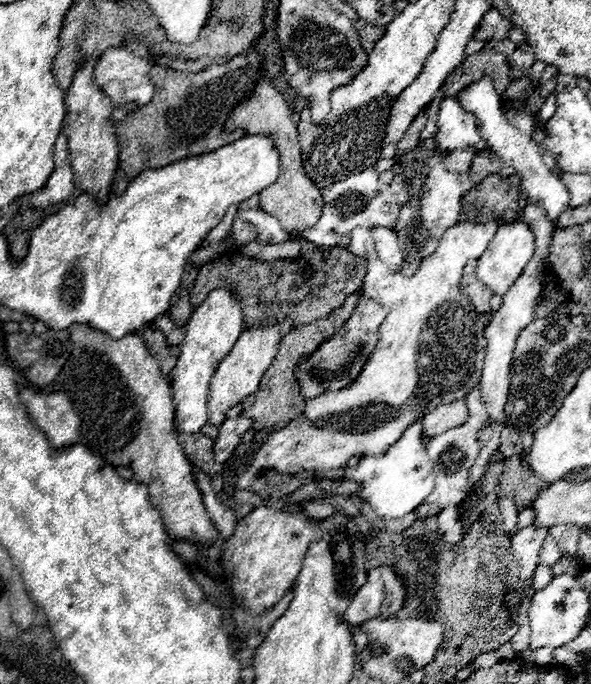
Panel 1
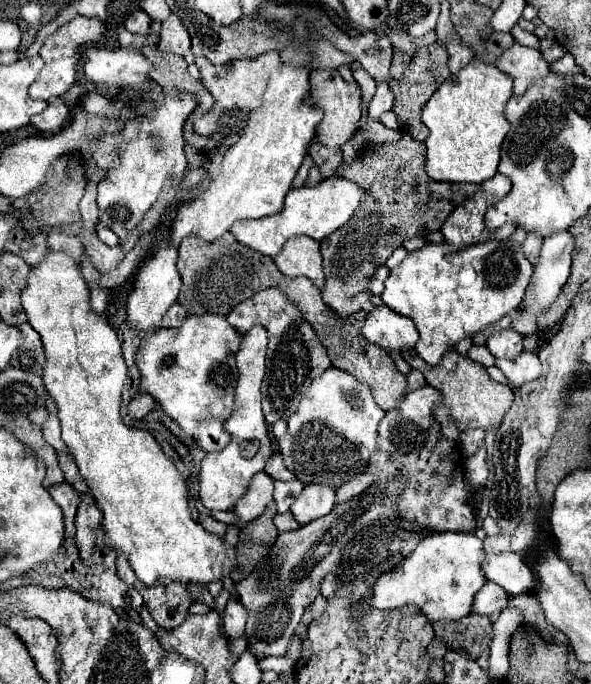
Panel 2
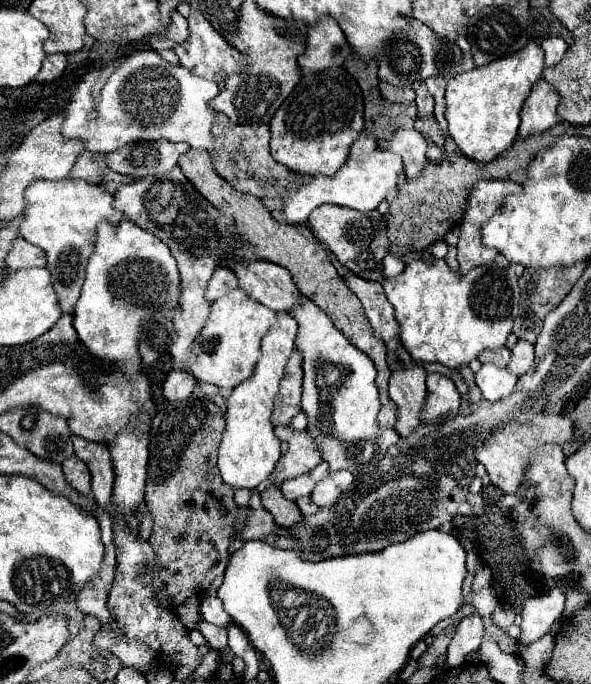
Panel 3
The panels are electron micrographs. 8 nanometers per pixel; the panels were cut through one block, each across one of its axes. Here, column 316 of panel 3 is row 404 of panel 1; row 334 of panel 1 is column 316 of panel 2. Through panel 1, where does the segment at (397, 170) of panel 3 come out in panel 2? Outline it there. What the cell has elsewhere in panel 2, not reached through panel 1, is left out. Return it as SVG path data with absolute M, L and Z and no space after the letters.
M330 176L312 188L310 186L290 188L290 192L286 194L282 212L272 214L268 218L234 222L234 226L230 226L230 232L244 246L250 246L266 256L276 256L282 250L284 242L292 236L306 234L314 240L322 240L328 234L332 234L334 230L338 230L340 226L344 226L348 222L348 218L354 214L354 210L358 208L360 198L362 198L362 188L356 182L350 182L340 176Z

